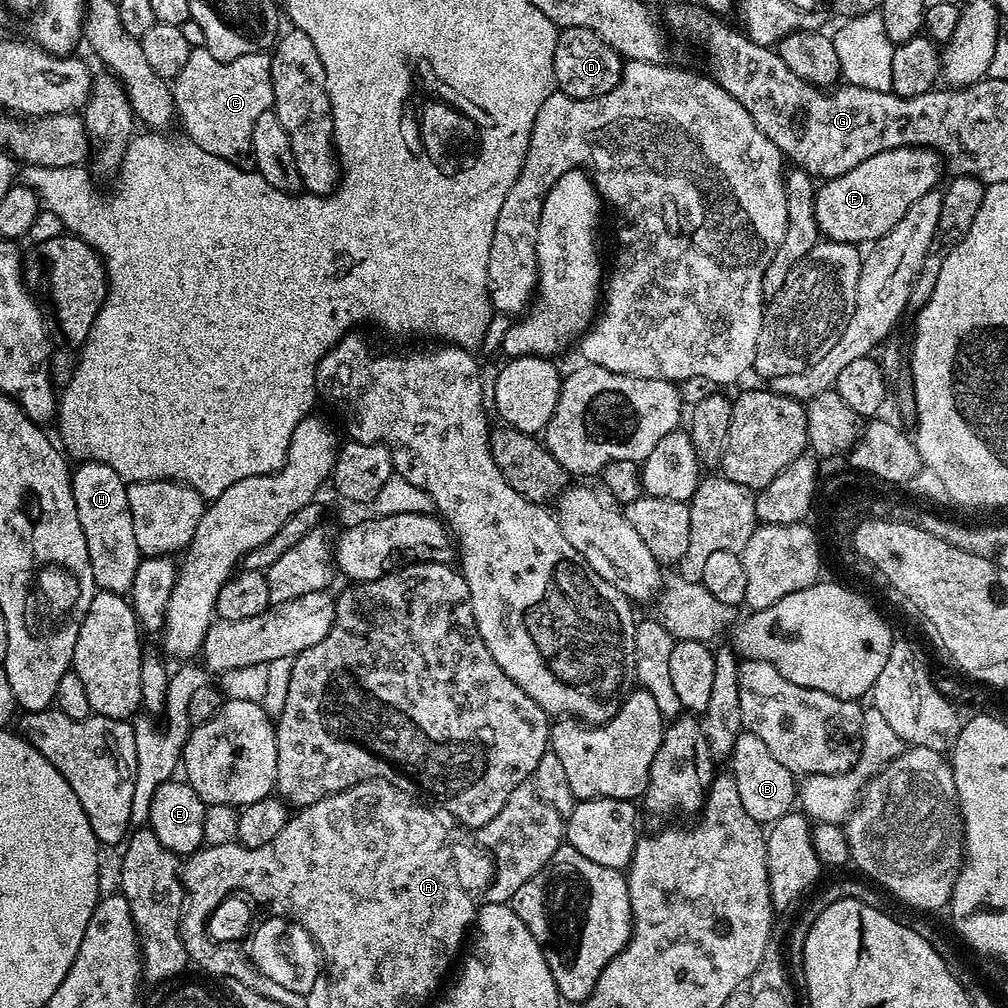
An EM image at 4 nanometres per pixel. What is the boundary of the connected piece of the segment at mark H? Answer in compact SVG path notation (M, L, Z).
M97 460L77 463L71 469L71 474L74 506L78 506L78 522L82 526L82 534L86 534L86 554L90 554L91 583L97 584L95 587L101 592L131 593L134 574L142 557L138 550L138 541L134 538L134 518L130 518L128 484L108 464Z

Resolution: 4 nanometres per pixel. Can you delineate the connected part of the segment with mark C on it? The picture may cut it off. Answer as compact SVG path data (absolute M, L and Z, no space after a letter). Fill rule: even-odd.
M206 47L194 48L182 74L171 81L172 102L178 124L184 127L183 135L192 143L202 146L210 154L220 156L232 164L240 164L251 153L254 121L273 107L272 103L272 58L268 52L246 54L233 60L216 60Z

